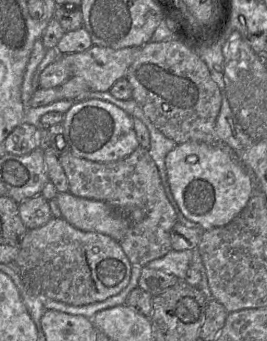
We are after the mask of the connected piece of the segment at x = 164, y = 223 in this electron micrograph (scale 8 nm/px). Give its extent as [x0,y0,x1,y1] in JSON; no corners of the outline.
[59,147,178,267]

